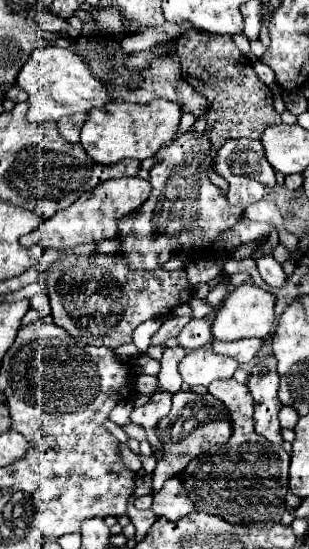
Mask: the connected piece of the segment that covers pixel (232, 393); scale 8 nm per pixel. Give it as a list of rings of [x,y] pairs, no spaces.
[[[233,378],[217,380],[209,386],[209,394],[229,410],[233,434],[225,446],[215,446],[209,454],[193,458],[183,468],[183,486],[189,490],[189,498],[193,498],[197,510],[217,514],[233,524],[269,530],[281,522],[281,516],[287,510],[285,494],[289,454],[281,446],[273,446],[253,432],[253,398],[245,384],[239,384]]]

